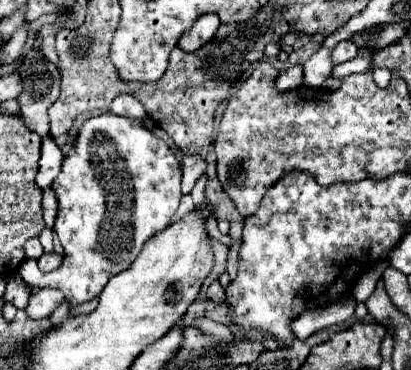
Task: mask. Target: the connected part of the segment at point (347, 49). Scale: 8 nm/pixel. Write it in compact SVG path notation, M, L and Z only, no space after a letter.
M341 41L335 49L333 49L333 63L345 63L349 59L353 59L357 55L357 45L353 45L351 41Z

